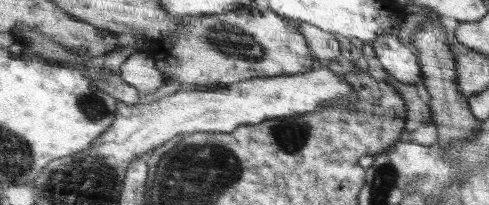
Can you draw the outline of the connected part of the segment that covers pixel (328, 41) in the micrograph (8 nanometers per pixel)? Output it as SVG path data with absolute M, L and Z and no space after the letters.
M299 22L299 32L307 39L309 49L313 51L313 55L323 63L323 66L328 66L329 63L337 61L341 55L341 46L337 43L334 33L329 33L319 29L309 23Z

